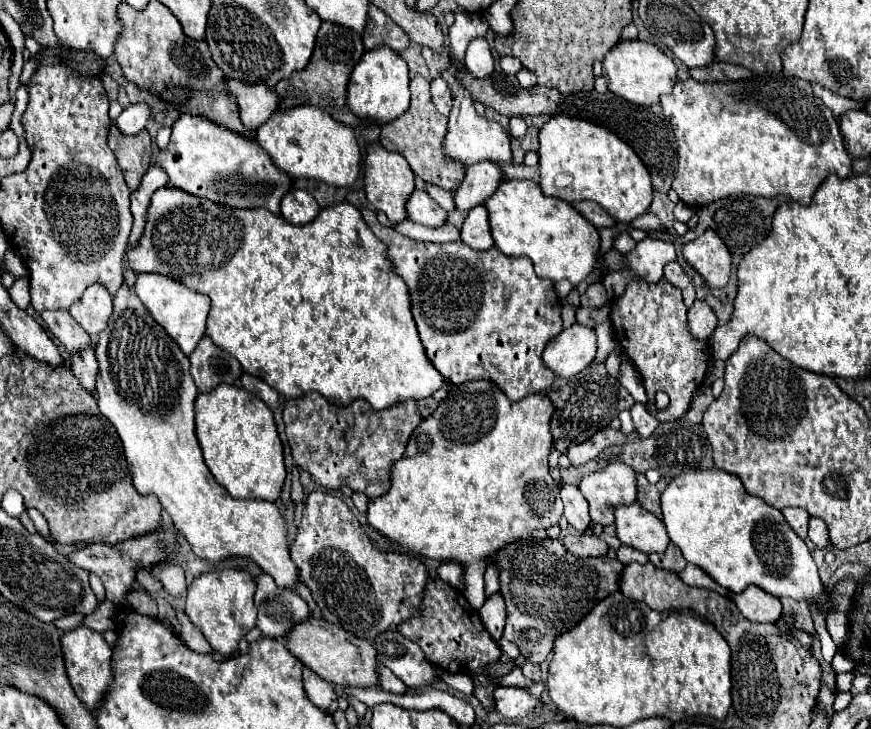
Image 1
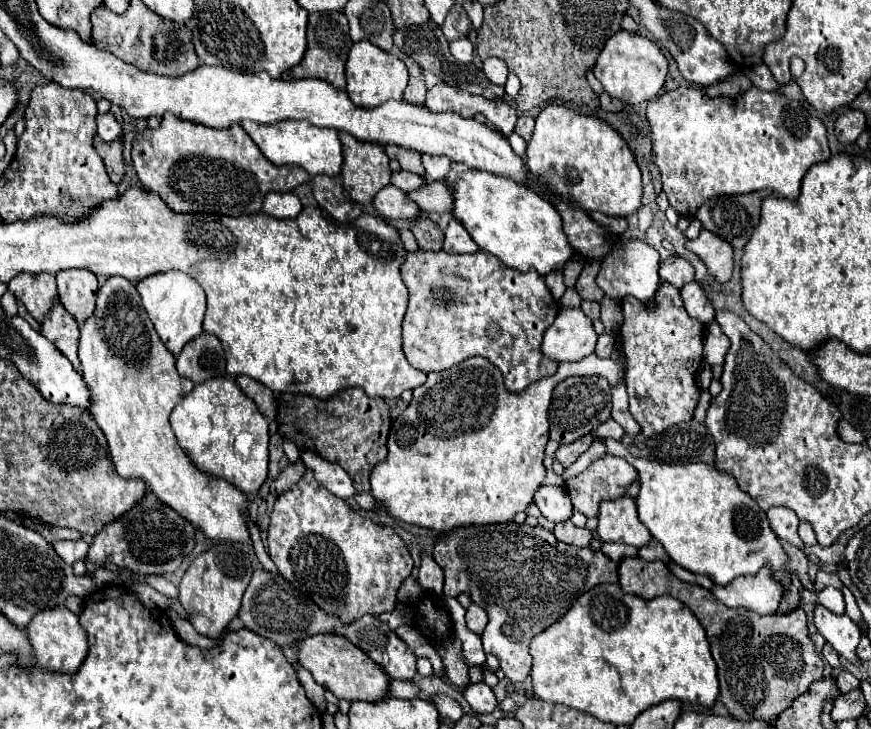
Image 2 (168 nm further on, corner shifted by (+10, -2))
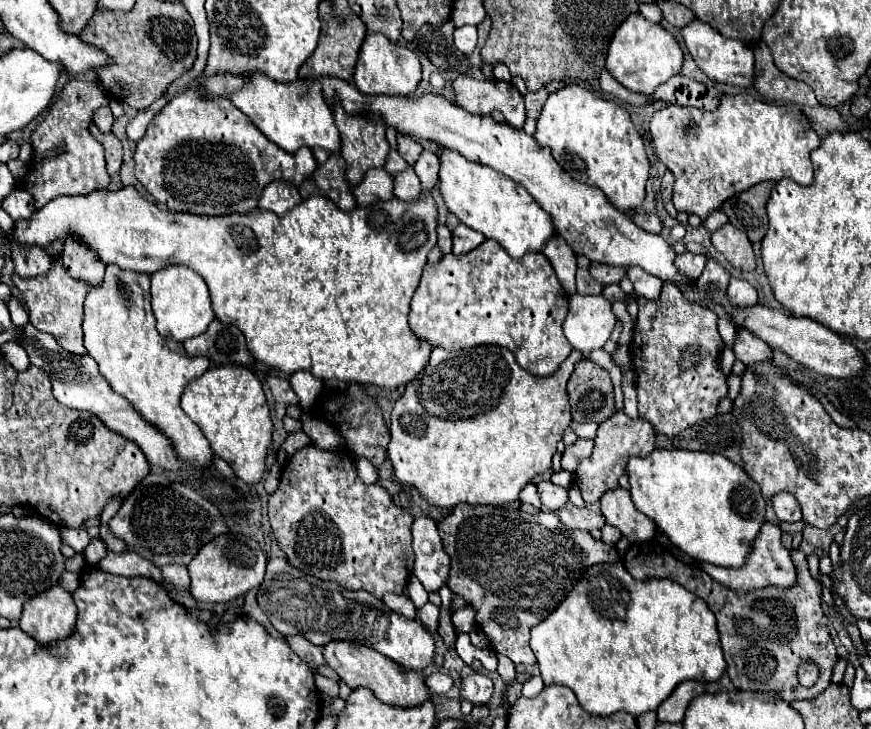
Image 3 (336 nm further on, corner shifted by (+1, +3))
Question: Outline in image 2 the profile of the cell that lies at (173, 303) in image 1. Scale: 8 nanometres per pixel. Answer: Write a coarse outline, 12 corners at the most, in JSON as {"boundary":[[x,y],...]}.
{"boundary":[[183,272],[137,284],[161,342],[177,356],[203,332],[205,292]]}

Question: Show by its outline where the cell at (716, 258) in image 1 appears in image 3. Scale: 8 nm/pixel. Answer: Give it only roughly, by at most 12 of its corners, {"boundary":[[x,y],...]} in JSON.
{"boundary":[[726,223],[712,245],[740,271],[756,259],[746,233]]}

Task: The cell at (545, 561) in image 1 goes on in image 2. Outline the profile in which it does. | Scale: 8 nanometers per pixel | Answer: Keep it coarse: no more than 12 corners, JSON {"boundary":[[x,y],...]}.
{"boundary":[[505,522],[435,540],[445,594],[487,612],[511,682],[529,642],[585,590],[617,582],[601,550]]}

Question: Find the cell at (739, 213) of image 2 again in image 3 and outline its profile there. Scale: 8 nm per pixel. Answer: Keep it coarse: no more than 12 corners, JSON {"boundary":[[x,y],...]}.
{"boundary":[[764,181],[720,207],[758,245],[768,229]]}

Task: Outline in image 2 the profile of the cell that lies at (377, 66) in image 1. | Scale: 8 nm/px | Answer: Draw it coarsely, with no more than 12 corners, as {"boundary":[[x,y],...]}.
{"boundary":[[367,40],[349,50],[347,94],[365,108],[401,100],[407,66]]}

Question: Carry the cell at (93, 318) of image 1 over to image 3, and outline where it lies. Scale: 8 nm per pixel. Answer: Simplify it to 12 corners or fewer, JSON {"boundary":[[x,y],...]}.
{"boundary":[[66,239],[60,261],[70,277],[102,285],[104,263]]}

